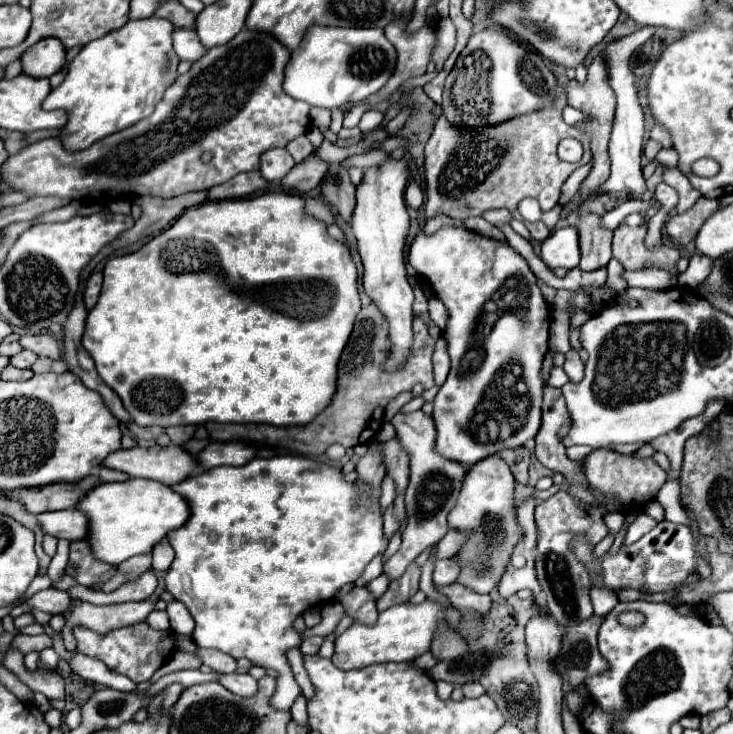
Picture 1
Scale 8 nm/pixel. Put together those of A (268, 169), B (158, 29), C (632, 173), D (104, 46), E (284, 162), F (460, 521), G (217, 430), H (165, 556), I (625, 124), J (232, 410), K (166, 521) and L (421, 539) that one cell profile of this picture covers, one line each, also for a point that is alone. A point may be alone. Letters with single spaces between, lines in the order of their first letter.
A E
B D
C I
F
G
H
J
K
L

